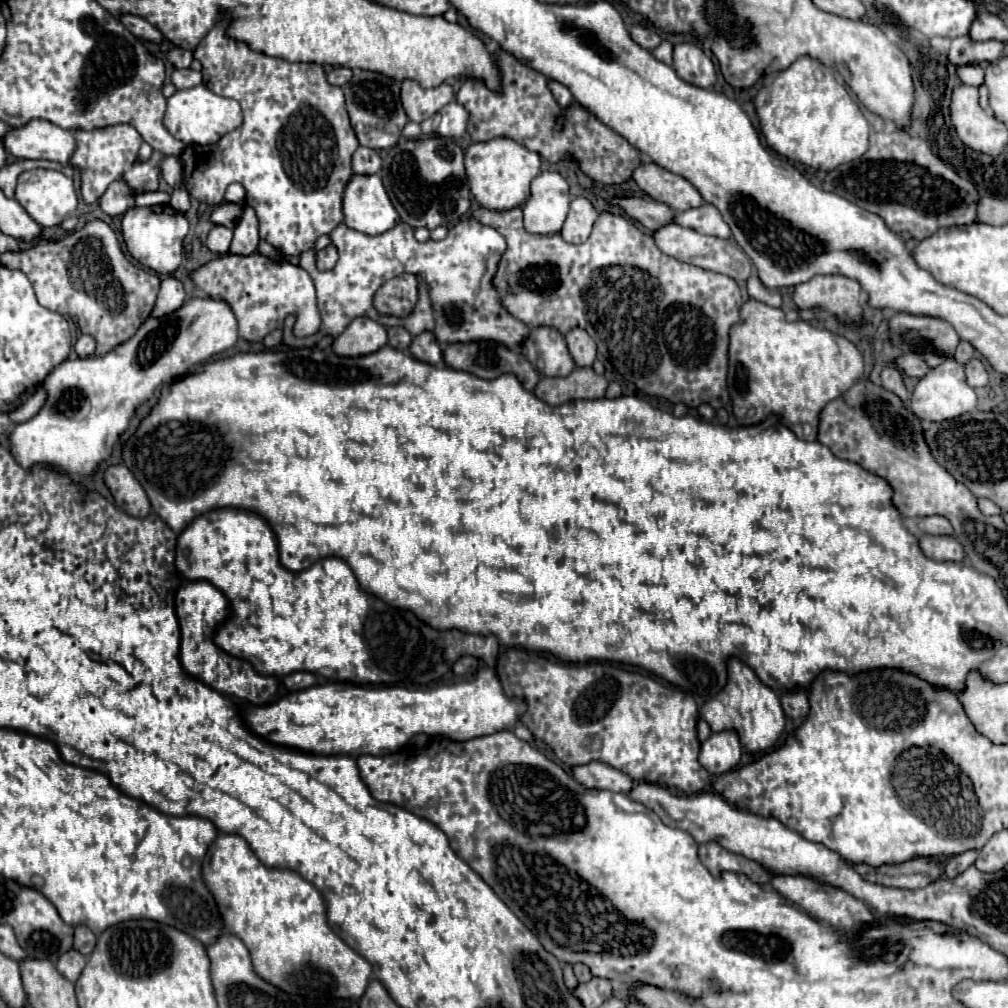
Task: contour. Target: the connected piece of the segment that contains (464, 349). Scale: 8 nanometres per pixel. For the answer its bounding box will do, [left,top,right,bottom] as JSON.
[444,342,540,390]

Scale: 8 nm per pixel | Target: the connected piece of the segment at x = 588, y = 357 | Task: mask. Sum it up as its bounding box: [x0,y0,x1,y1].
[566,328,596,366]

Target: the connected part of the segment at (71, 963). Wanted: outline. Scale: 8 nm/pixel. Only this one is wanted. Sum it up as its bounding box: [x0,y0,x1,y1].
[56,950,86,982]

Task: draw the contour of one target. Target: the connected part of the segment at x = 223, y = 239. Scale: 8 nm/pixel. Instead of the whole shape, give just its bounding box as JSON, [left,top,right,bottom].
[206,226,232,254]

